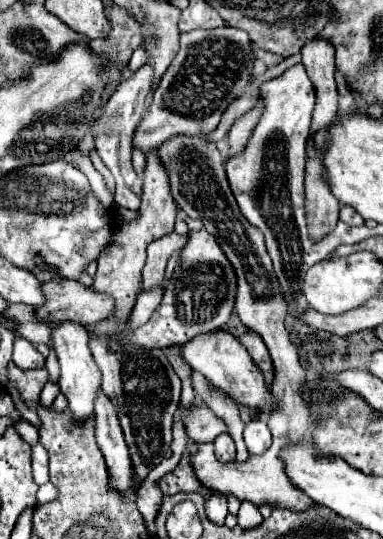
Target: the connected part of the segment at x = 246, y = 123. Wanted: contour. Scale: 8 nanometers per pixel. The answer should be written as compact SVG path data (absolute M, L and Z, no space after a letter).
M261 102L251 108L247 114L243 114L241 118L237 118L237 122L233 124L233 128L229 130L229 140L231 140L231 150L229 150L229 156L233 154L239 154L243 148L245 148L245 142L249 140L249 134L251 130L255 128L255 124L259 122L259 116L263 112L263 106Z

